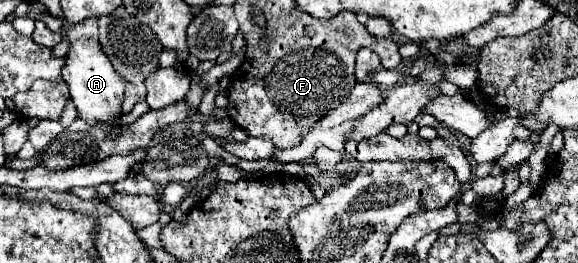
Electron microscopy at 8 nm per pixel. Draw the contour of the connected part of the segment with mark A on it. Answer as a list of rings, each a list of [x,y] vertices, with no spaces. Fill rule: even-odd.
[[[97,18],[83,20],[81,24],[65,24],[63,20],[63,32],[71,44],[65,56],[63,80],[69,86],[71,100],[77,106],[79,116],[89,124],[95,124],[95,122],[111,124],[121,116],[121,102],[123,102],[123,92],[127,82],[113,70],[109,58],[105,56],[97,40]]]

